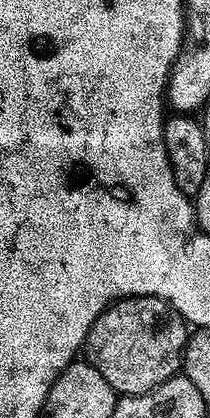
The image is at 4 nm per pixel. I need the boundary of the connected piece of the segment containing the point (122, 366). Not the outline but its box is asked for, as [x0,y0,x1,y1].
[82,296,188,397]

